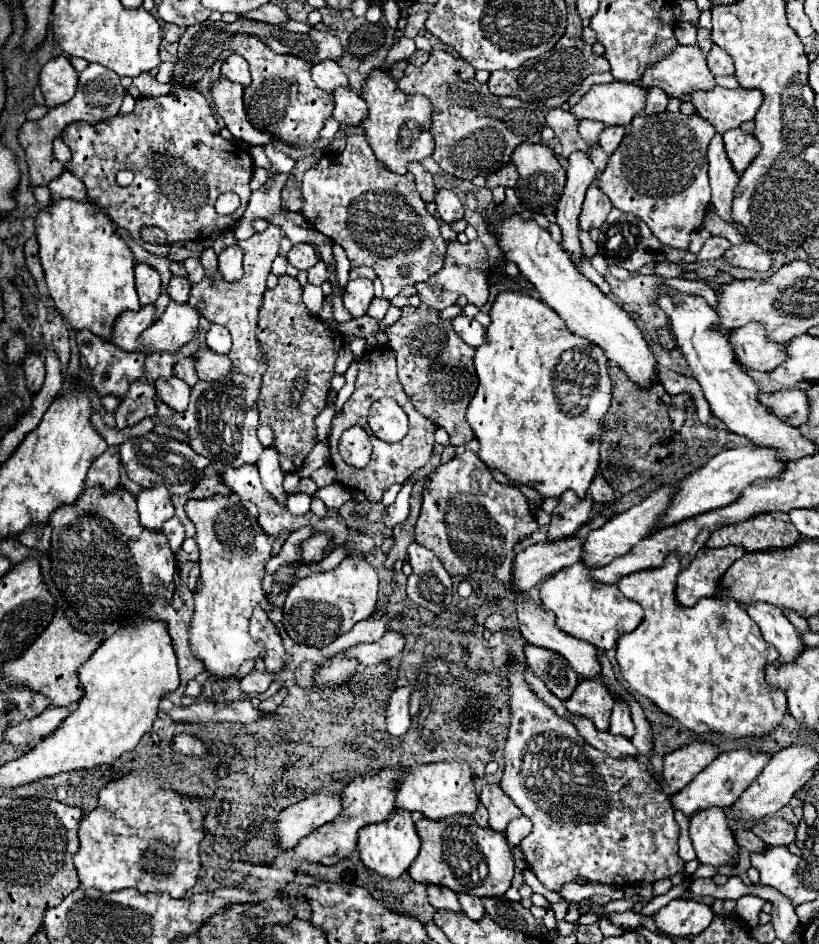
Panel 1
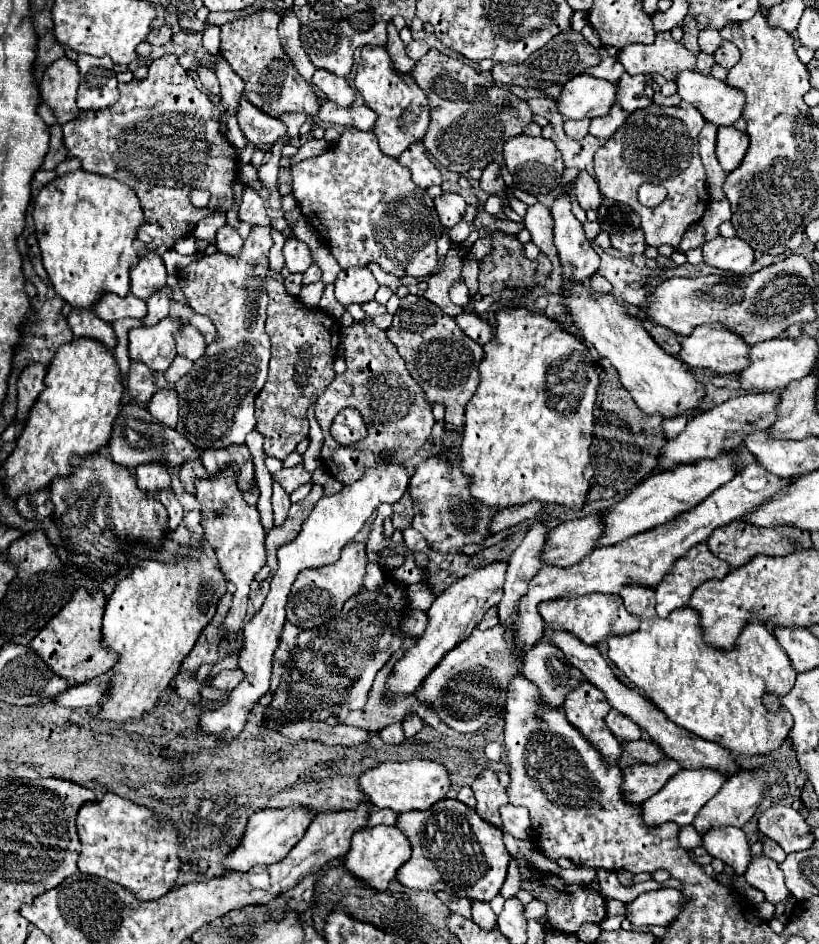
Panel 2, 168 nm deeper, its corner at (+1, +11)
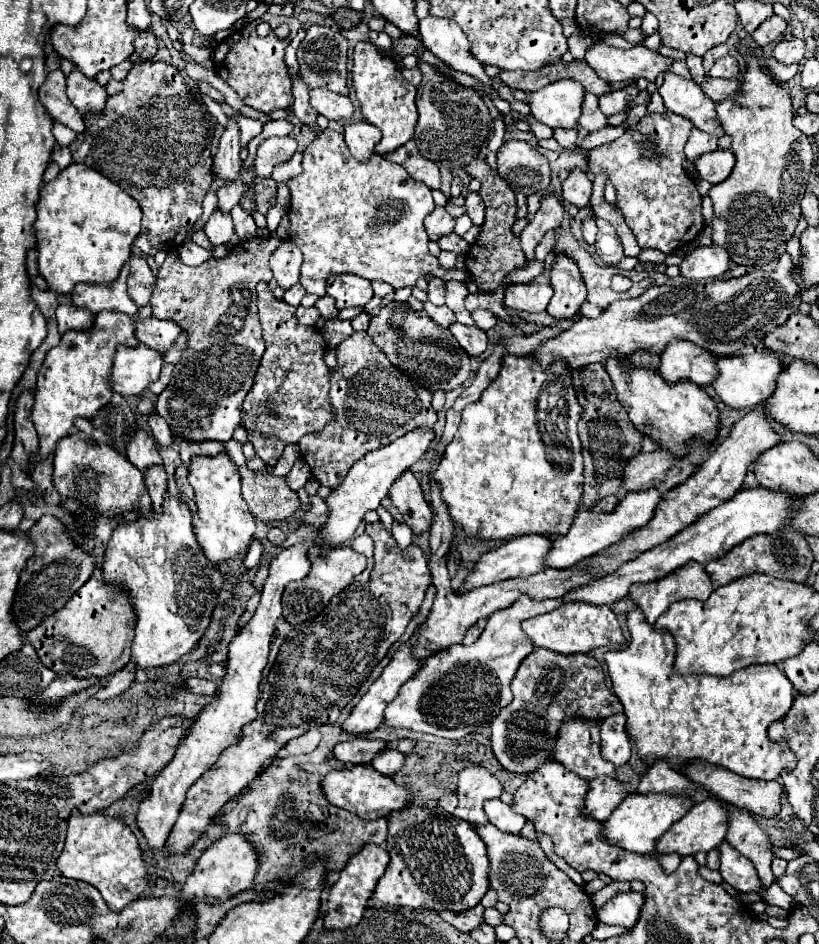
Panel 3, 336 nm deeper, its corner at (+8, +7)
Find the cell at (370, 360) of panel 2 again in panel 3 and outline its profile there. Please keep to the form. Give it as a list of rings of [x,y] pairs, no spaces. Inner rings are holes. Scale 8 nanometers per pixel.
[[[358,331],[358,333],[352,333],[346,341],[342,341],[336,347],[336,361],[338,363],[330,373],[330,393],[328,393],[334,419],[320,433],[304,435],[298,443],[302,459],[308,463],[312,475],[320,481],[320,485],[326,485],[326,487],[340,485],[348,469],[368,451],[388,445],[398,435],[406,435],[412,427],[436,423],[436,411],[432,409],[432,393],[424,387],[414,385],[398,367],[394,367],[388,361],[388,357],[382,353],[382,349],[374,345],[368,333]]]

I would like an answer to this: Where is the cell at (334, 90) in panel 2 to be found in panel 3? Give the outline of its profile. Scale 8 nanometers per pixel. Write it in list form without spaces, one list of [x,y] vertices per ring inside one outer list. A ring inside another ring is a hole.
[[[312,89],[310,91],[310,105],[316,109],[318,115],[324,115],[332,121],[348,121],[354,113],[354,105],[350,97],[330,93],[328,89]]]

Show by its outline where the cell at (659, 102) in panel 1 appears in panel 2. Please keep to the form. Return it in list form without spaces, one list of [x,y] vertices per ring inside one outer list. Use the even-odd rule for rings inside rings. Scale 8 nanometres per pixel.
[[[625,73],[619,79],[619,95],[617,103],[627,109],[627,113],[633,113],[635,109],[643,109],[653,103],[651,97],[645,95],[645,75],[629,75]]]

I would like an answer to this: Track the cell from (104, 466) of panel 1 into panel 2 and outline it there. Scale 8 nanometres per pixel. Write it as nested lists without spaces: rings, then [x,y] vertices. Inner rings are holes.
[[[131,361],[131,371],[127,377],[127,391],[131,395],[131,403],[143,405],[147,403],[153,393],[155,393],[155,371],[147,369],[147,365],[143,365],[141,361]]]

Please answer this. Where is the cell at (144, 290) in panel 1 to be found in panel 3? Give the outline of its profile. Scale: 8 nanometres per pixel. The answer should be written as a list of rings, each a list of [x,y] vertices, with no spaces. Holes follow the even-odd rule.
[[[140,255],[130,257],[130,275],[128,275],[128,295],[134,299],[138,307],[148,305],[152,289],[154,289],[154,273],[150,271],[146,259]]]

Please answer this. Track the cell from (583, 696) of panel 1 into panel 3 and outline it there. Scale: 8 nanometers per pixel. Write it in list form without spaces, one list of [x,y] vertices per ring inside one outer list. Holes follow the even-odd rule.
[[[568,719],[556,739],[554,761],[560,761],[566,769],[586,781],[608,773],[608,777],[616,779],[616,767],[600,755],[598,721]]]

